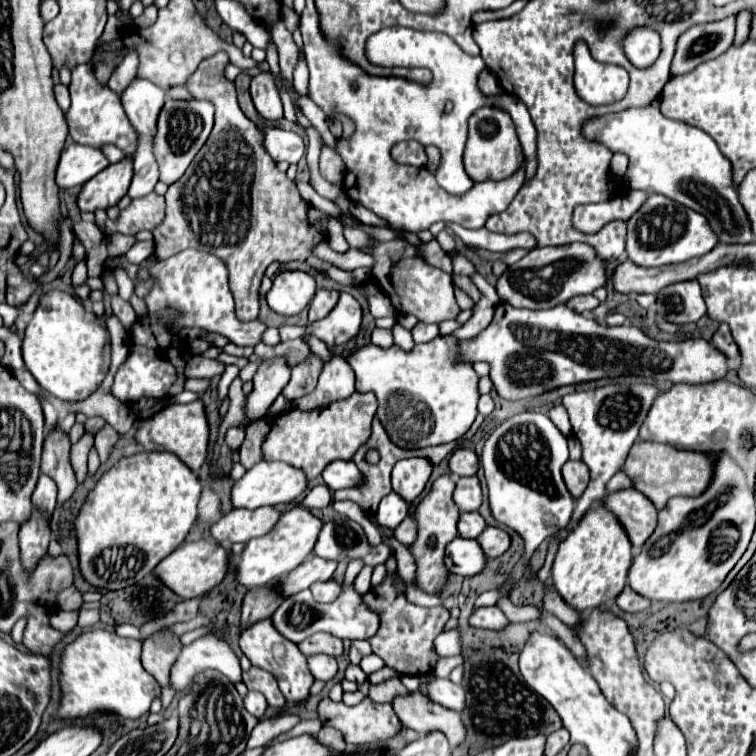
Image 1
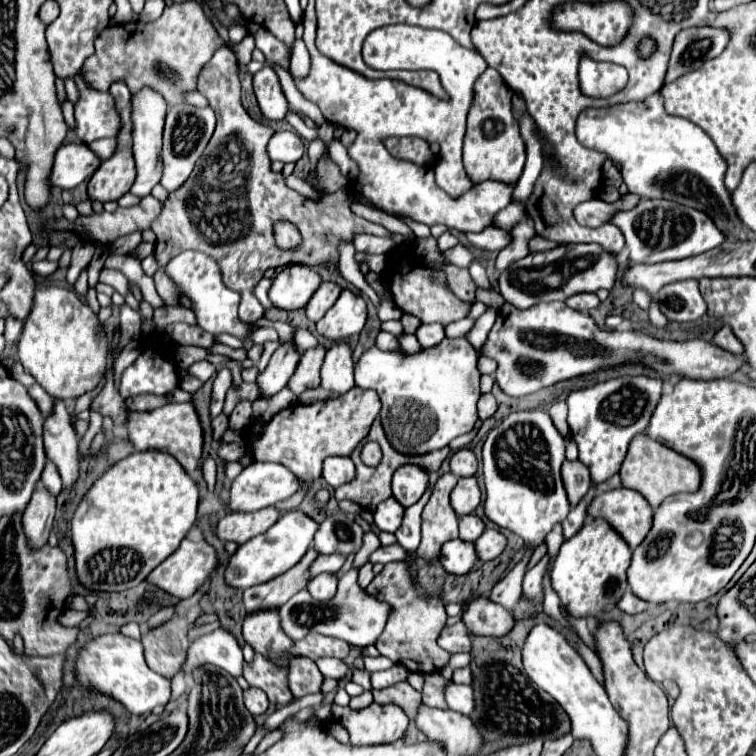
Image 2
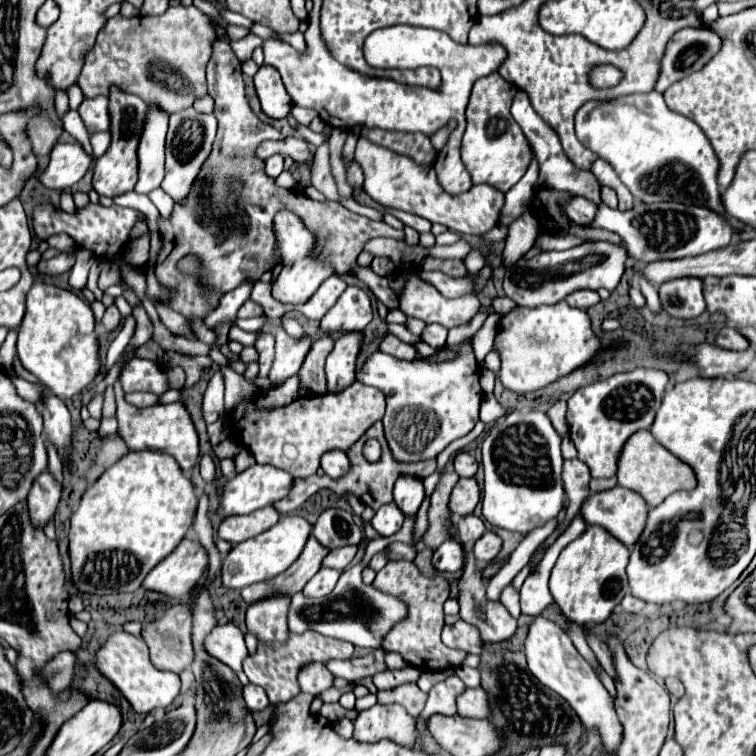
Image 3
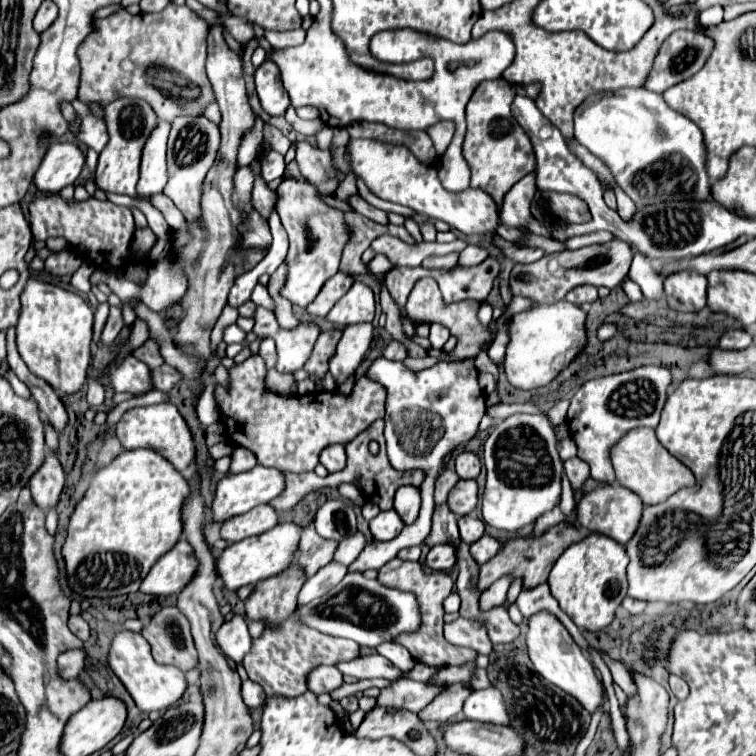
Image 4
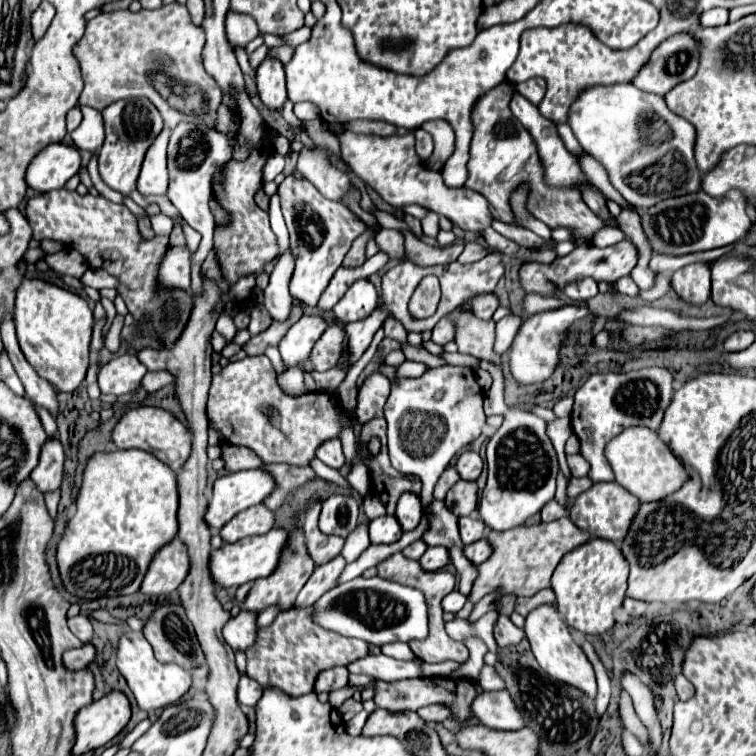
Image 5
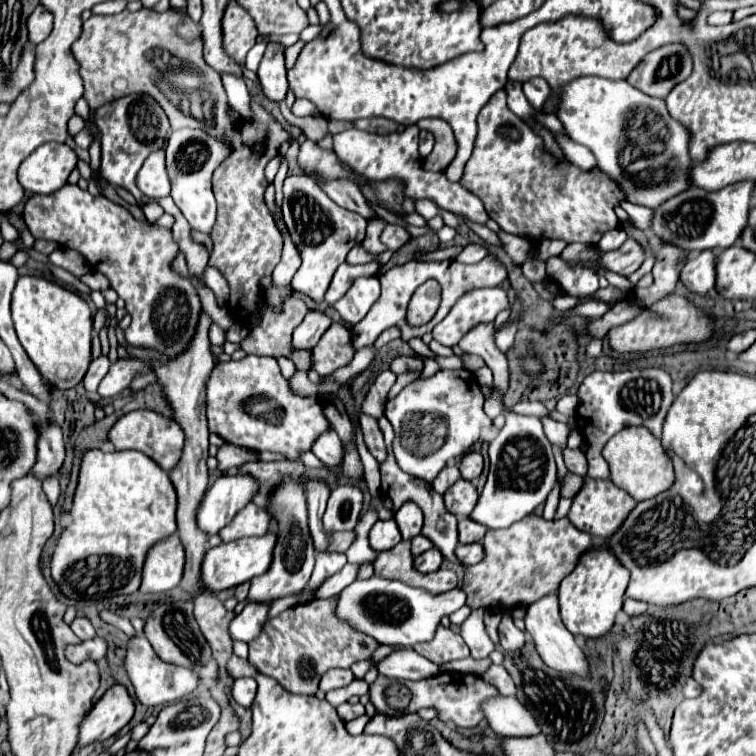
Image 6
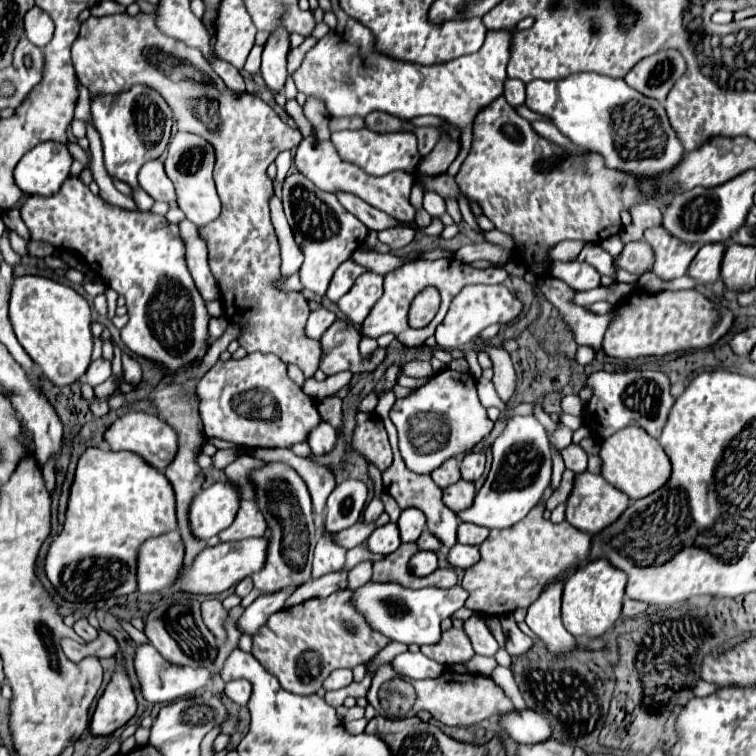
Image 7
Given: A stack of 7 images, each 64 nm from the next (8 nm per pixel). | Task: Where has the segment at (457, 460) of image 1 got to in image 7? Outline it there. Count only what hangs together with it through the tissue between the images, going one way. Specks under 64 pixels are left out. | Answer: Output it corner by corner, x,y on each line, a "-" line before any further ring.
470,452
470,454
466,454
466,456
460,460
462,478
468,480
468,482
478,480
478,478
482,476
482,472
484,472
484,462
486,462
486,458
484,458
484,454
480,454
480,452

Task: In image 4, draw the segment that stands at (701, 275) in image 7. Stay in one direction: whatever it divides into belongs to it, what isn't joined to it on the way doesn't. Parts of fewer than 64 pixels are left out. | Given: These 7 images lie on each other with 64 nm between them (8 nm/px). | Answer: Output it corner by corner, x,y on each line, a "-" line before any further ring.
676,272
664,280
664,296
676,312
698,312
706,306
706,276

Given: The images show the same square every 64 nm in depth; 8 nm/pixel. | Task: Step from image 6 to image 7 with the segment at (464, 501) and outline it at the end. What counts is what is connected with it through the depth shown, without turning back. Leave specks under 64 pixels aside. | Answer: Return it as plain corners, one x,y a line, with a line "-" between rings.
458,480
456,484
448,486
444,490
444,504
452,510
452,512
462,512
466,508
472,506
474,502
474,496
476,496
476,490
474,490
474,484
472,482
466,482
466,480

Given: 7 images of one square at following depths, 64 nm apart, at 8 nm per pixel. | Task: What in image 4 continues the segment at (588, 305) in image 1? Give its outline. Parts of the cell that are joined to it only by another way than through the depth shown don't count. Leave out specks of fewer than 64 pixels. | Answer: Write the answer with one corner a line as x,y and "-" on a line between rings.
592,286
574,288
572,292
568,292
566,300
572,302
572,304
576,304
576,306
580,306
580,304
592,304
592,302
598,300
598,292
596,292
596,288
592,288

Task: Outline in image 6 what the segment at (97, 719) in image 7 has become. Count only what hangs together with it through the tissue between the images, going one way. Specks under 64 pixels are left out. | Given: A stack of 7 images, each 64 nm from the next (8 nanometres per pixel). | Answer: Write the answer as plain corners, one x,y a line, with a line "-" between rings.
112,686
106,694
86,712
80,724
78,748
94,742
104,742
116,736
134,716
134,702
124,686

